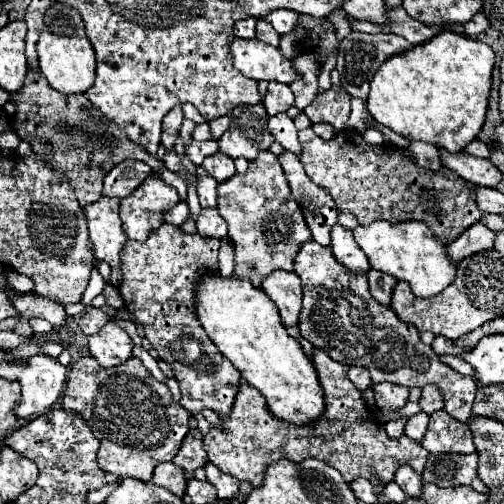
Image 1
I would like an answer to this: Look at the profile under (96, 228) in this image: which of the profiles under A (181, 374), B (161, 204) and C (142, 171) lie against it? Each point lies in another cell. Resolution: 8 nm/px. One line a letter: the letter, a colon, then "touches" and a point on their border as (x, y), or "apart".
A: touches (119, 263)
B: touches (120, 220)
C: touches (111, 196)

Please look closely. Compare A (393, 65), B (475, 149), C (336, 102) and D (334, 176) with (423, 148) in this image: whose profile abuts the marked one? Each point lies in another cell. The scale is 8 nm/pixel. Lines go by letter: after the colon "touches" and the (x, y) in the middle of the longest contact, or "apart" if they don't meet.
A: touches (427, 142)
B: apart
C: apart
D: touches (420, 165)

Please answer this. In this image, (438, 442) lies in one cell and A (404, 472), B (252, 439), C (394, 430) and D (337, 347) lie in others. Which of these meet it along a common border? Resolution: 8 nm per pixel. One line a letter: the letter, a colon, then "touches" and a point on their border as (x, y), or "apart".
A: apart
B: touches (424, 447)
C: apart
D: touches (454, 417)

